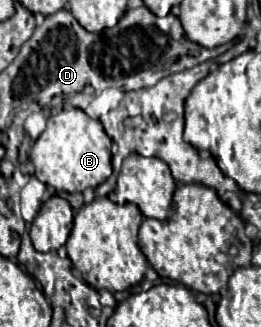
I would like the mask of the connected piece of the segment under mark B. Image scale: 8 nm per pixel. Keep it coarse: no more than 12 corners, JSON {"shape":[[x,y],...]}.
{"shape":[[80,108],[48,118],[36,178],[84,192],[110,178],[112,140]]}

